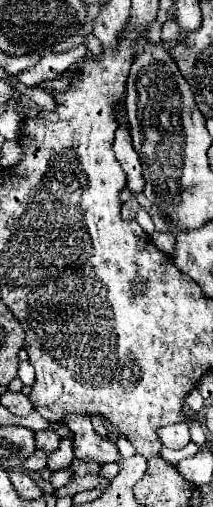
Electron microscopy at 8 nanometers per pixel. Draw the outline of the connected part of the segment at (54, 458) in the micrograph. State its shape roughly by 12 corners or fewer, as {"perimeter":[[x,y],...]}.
{"perimeter":[[72,432],[62,438],[58,450],[47,458],[47,468],[69,467],[74,459]]}

